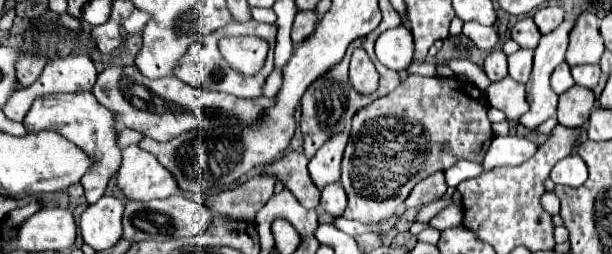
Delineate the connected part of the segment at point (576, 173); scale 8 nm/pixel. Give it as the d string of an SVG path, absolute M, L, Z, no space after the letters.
M578 154L566 156L550 172L550 180L554 180L554 184L564 184L564 186L574 186L574 188L582 186L586 178L588 178L588 168Z

